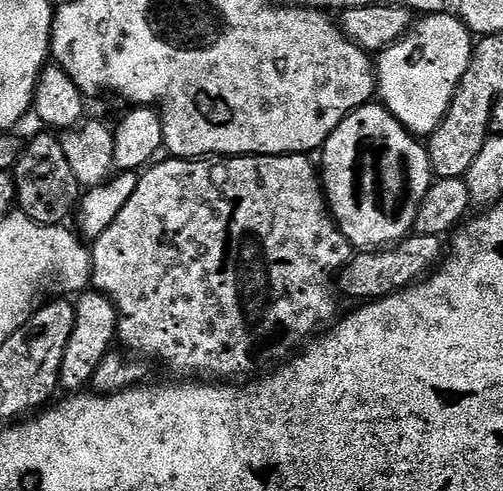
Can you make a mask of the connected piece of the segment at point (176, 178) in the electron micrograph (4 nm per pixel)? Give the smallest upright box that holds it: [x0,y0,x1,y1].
[92,153,354,379]

